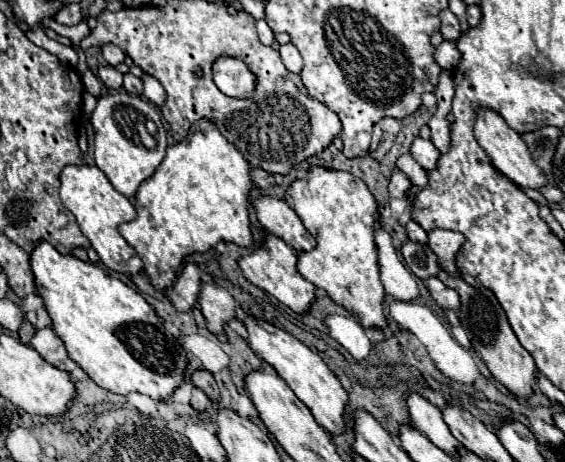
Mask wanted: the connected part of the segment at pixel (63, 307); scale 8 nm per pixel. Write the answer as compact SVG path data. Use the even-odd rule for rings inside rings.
M41 241L33 255L31 267L35 273L37 293L43 297L49 317L53 319L53 331L63 339L69 357L103 389L129 395L133 391L149 395L151 399L169 399L173 391L183 383L187 369L187 353L179 339L171 337L157 317L155 309L131 287L113 277L107 269L93 263L85 263L73 255L61 255L51 243Z

